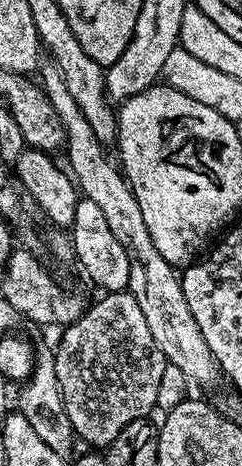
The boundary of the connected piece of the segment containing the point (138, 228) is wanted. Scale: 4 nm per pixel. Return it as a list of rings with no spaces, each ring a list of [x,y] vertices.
[[[71,118],[65,120],[64,155],[69,155],[68,171],[75,181],[80,195],[103,210],[107,223],[115,238],[127,252],[130,259],[129,293],[139,302],[143,315],[147,318],[148,329],[151,330],[159,350],[166,356],[168,363],[174,364],[186,376],[188,383],[213,384],[219,377],[217,360],[211,354],[207,342],[203,342],[203,334],[191,314],[191,306],[187,306],[187,298],[183,298],[183,286],[178,269],[155,250],[155,242],[151,242],[151,233],[143,222],[143,214],[139,211],[139,202],[125,181],[125,173],[116,163],[113,164],[105,157],[101,149],[102,137],[92,132],[86,120]]]

